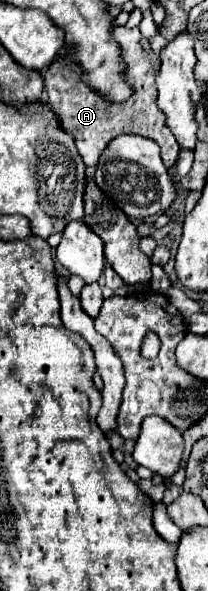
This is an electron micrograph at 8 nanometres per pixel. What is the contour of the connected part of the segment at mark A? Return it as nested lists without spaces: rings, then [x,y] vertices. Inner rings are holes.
[[[114,27],[112,33],[114,33],[114,39],[122,47],[124,61],[128,63],[126,77],[128,77],[128,83],[134,87],[134,95],[126,103],[114,103],[114,105],[108,103],[100,95],[94,95],[94,91],[90,91],[82,83],[82,71],[78,71],[78,67],[74,63],[64,61],[64,57],[60,57],[54,63],[50,63],[48,71],[44,73],[46,103],[58,117],[60,127],[74,137],[78,153],[82,155],[82,159],[88,167],[96,167],[100,153],[108,147],[108,143],[114,137],[118,137],[122,133],[134,133],[134,135],[142,135],[142,137],[156,141],[162,149],[162,161],[170,169],[178,159],[180,147],[174,143],[174,135],[170,135],[170,129],[166,127],[166,123],[162,119],[162,111],[158,111],[158,105],[156,105],[158,95],[156,95],[154,79],[158,75],[160,59],[152,53],[150,43],[140,35],[138,29]]]

